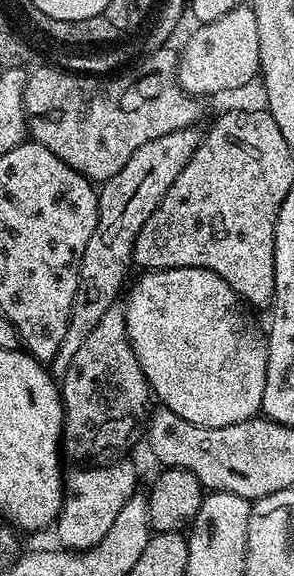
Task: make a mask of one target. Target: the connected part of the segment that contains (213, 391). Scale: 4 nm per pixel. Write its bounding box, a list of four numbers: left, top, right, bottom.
[123,268,269,426]

